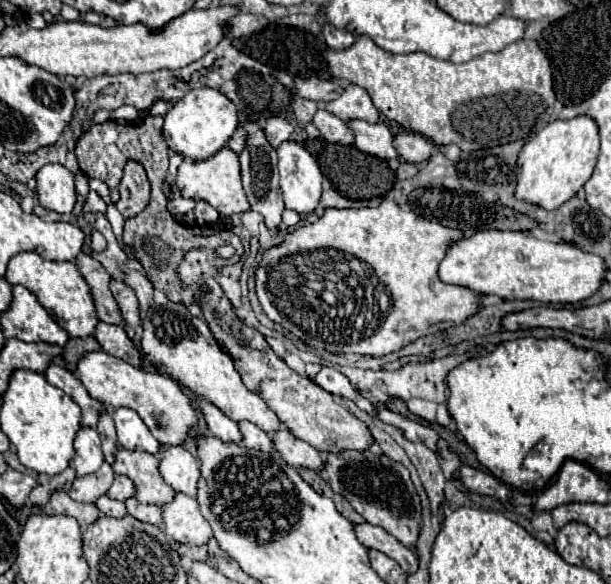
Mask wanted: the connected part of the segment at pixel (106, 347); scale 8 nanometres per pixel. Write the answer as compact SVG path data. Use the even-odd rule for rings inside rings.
M98 322L96 330L94 330L94 338L98 340L98 344L102 346L102 350L114 358L120 358L132 366L140 366L142 362L142 354L138 350L138 346L126 336L122 326L114 326L114 324L106 324L106 322Z

